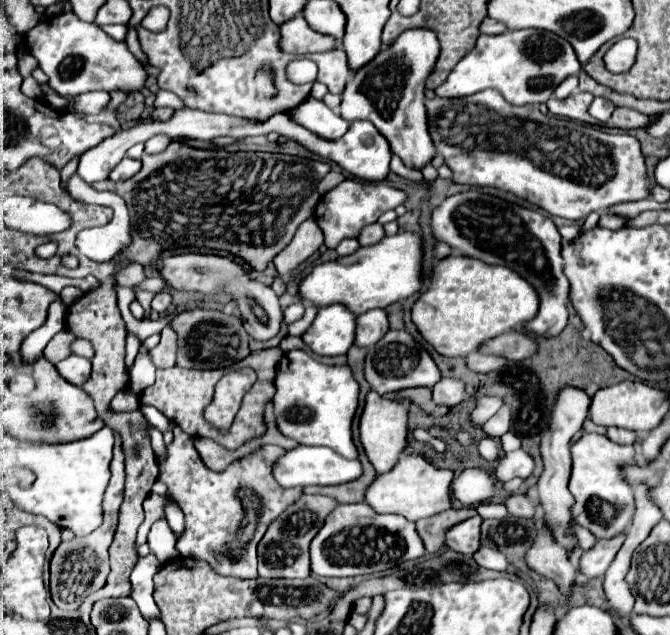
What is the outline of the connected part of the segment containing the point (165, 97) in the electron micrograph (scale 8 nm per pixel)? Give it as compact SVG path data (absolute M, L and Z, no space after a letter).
M159 90L157 98L155 98L155 106L157 106L157 108L159 108L159 106L171 106L171 108L175 108L175 110L185 108L185 104L179 102L179 98L177 98L173 92L165 92L165 90Z

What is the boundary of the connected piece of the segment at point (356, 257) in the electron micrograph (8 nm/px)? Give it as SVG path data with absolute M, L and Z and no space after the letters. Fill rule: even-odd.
M401 232L387 236L375 246L363 246L351 256L343 256L321 266L301 282L301 298L315 306L329 306L341 302L355 314L373 308L387 308L393 302L405 300L421 290L423 276L423 236L417 232Z

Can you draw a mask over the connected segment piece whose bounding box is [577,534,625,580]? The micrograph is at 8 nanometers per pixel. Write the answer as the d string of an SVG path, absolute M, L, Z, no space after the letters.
M625 534L615 536L615 538L611 538L611 540L599 540L589 552L581 554L579 564L577 564L579 574L581 574L583 578L587 578L587 580L597 578L597 576L603 576L605 570L609 568L609 564L613 562L617 550L621 548L623 540L625 540Z

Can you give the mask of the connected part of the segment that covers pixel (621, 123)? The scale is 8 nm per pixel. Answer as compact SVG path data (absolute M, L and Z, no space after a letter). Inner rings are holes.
M615 108L613 116L611 116L611 128L623 128L623 130L631 130L631 128L641 128L649 124L649 116L639 114L635 110L629 108Z

